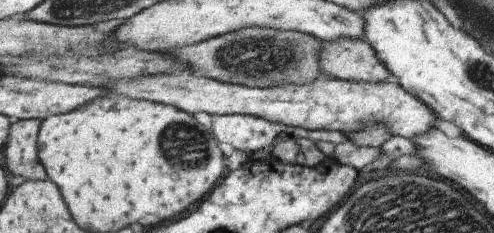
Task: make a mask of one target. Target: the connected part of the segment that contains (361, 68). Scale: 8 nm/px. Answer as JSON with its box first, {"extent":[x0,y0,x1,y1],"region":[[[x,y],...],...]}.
{"extent":[319,38,397,83],"region":[[[365,38],[319,39],[319,42],[323,42],[323,50],[319,50],[319,66],[323,75],[355,82],[397,83],[385,70],[385,65],[377,60]]]}

